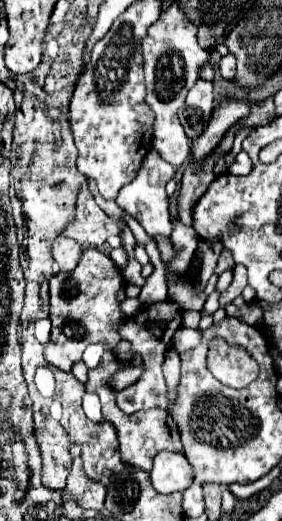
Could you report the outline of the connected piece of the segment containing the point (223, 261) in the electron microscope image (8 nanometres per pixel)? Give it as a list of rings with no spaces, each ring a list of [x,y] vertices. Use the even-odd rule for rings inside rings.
[[[224,249],[220,257],[218,259],[216,268],[215,268],[215,274],[217,276],[221,275],[223,271],[226,271],[227,269],[233,269],[235,266],[234,260],[232,258],[232,255],[229,250]]]

